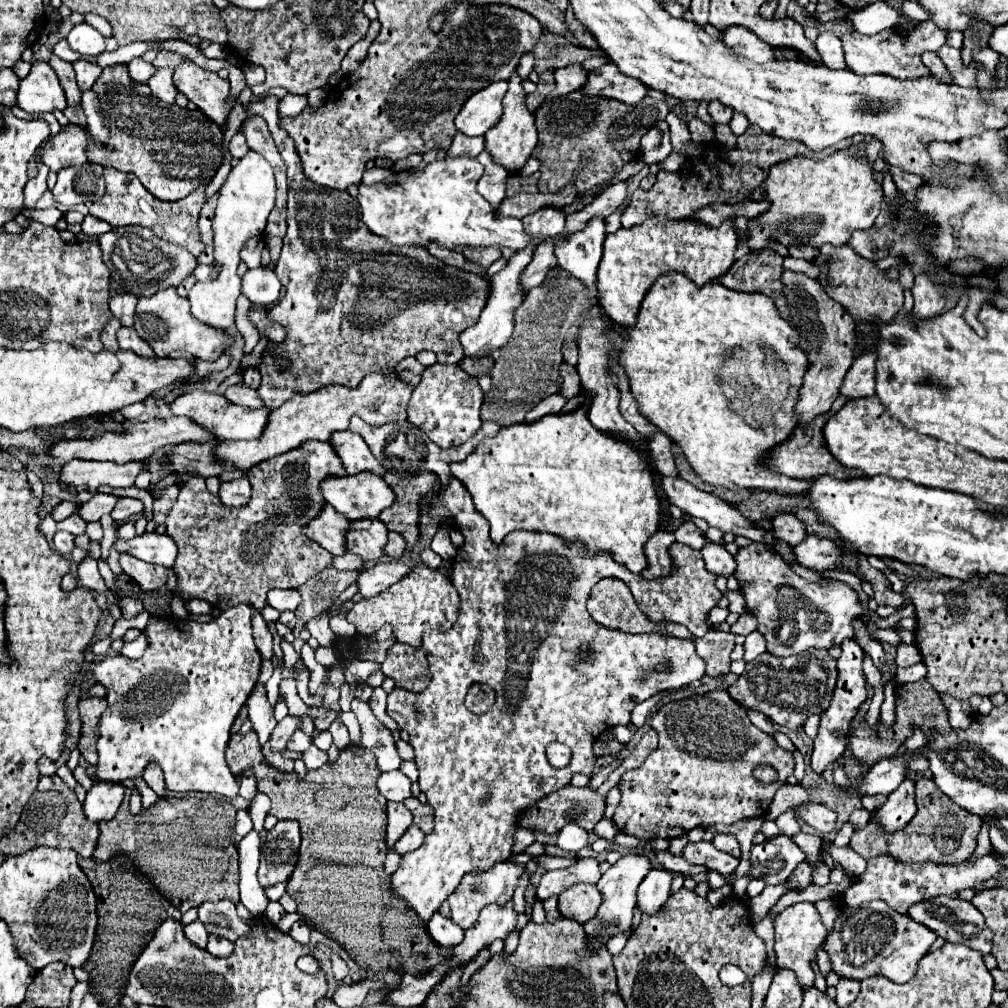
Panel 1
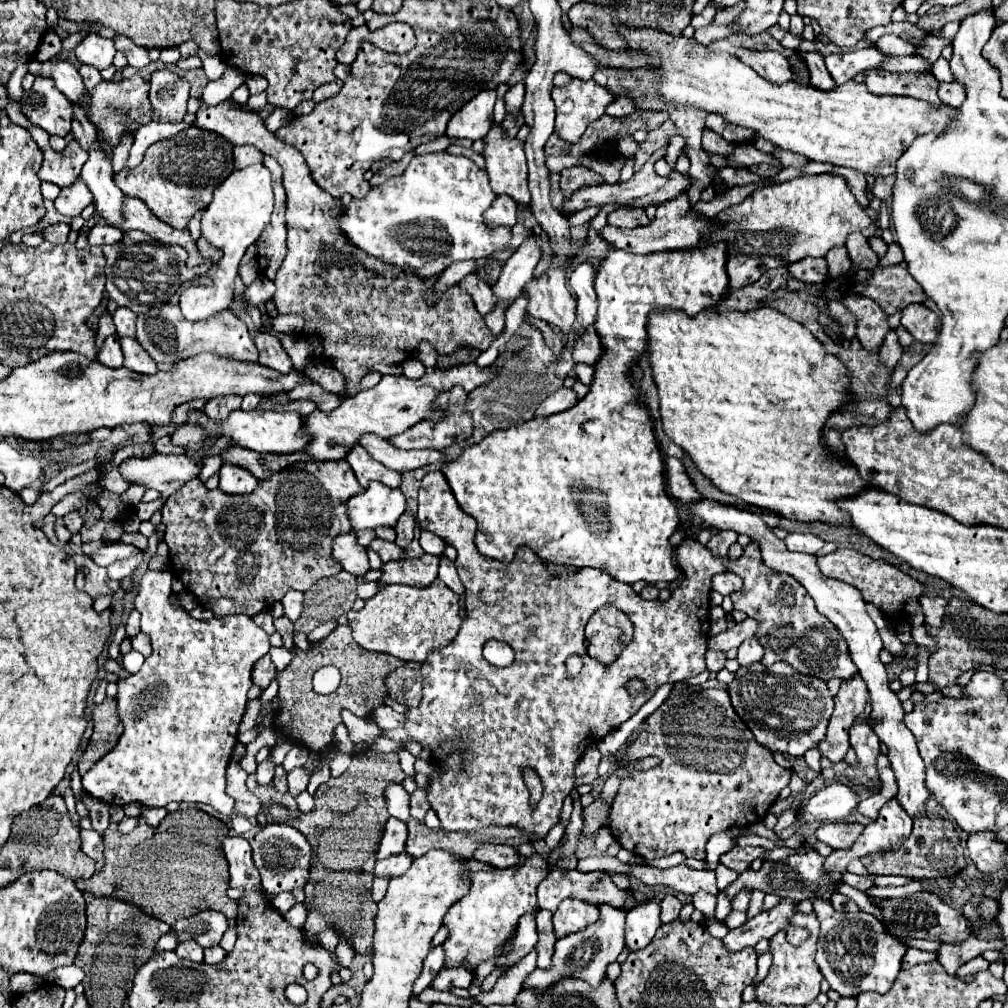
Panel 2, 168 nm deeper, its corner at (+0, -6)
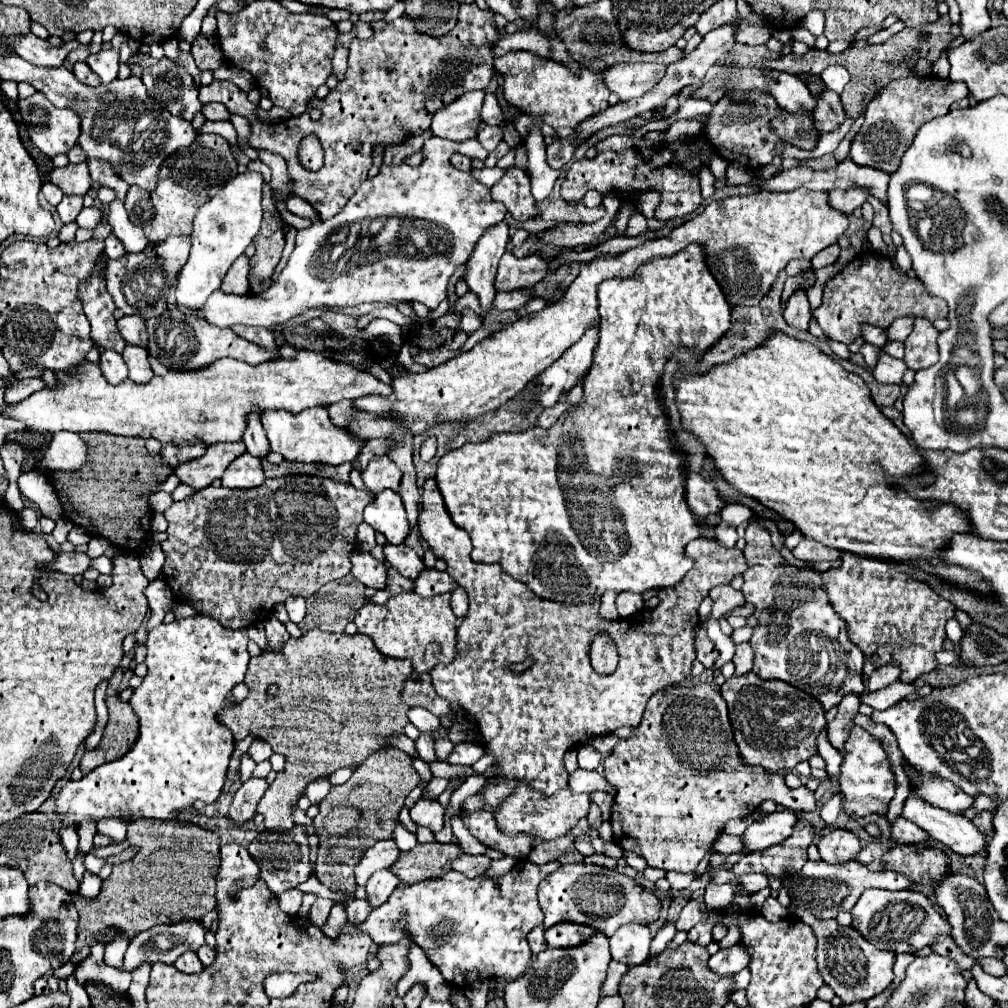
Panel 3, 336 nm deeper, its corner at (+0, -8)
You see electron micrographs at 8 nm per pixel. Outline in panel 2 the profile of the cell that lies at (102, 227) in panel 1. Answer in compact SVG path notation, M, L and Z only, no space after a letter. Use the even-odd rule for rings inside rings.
M92 226L88 230L88 244L90 246L104 246L104 244L116 244L120 242L122 232L112 226Z

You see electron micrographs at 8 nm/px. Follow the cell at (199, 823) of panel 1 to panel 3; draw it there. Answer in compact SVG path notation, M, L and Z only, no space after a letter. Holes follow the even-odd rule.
M138 820L128 824L126 840L130 846L138 846L140 852L134 860L112 868L110 878L102 882L98 898L84 900L80 894L72 894L80 916L80 930L96 934L112 926L134 936L158 924L200 920L216 908L214 878L220 864L220 840L216 832L182 822L160 824L156 820Z

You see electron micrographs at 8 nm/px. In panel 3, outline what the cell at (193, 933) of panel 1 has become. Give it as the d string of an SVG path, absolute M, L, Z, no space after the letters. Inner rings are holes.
M184 952L184 954L174 962L174 966L176 966L180 972L186 972L186 974L196 974L196 972L200 972L200 970L204 968L202 962L198 960L196 952Z

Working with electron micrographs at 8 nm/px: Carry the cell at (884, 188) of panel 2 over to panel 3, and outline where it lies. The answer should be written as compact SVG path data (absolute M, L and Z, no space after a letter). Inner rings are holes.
M850 188L850 190L832 190L828 192L828 204L834 208L834 210L840 210L844 214L852 214L856 208L860 208L866 198L870 194L864 192L864 190L858 190L858 188Z

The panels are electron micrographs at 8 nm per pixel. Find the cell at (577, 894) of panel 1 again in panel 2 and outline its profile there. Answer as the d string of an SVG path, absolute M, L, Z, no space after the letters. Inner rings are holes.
M564 900L554 912L554 934L558 938L584 930L598 920L598 908L586 900Z

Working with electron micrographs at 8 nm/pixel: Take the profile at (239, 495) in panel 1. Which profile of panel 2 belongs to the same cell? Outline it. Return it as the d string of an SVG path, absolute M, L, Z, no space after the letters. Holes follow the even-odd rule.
M224 466L220 468L220 490L224 494L250 494L256 488L258 480L252 478L246 470L238 466Z

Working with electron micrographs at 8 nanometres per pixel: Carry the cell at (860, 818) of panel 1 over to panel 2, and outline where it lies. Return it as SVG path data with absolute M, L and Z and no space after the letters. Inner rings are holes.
M824 822L816 830L816 838L826 842L832 848L850 848L856 838L862 834L862 824L846 824L846 822Z

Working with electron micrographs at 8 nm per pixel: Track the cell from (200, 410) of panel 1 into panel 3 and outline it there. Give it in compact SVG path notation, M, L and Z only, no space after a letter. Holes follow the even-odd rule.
M308 408L308 412L300 412L300 416L292 416L290 412L268 410L262 416L264 430L270 440L272 452L278 452L288 462L304 462L304 464L328 464L340 466L342 462L352 462L364 446L364 438L352 436L346 430L332 424L328 412L324 408Z

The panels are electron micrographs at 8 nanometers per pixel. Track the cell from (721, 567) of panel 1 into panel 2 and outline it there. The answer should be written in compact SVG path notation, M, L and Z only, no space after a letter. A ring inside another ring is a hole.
M722 572L722 574L716 574L712 578L712 588L716 592L724 594L724 596L740 590L740 586L742 586L742 578L736 576L736 574L732 574L732 572Z

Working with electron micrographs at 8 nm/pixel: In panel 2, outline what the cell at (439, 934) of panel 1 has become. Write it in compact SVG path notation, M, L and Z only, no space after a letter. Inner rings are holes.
M434 946L430 948L426 960L424 960L424 968L422 968L422 974L420 978L414 982L414 994L420 994L424 988L430 986L432 978L436 976L436 972L444 966L444 946Z

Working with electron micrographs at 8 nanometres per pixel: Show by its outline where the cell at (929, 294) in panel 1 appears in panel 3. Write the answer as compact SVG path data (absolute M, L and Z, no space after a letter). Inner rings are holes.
M916 318L912 334L904 340L906 356L904 362L910 370L922 370L938 360L938 346L936 346L938 332L932 328L930 320Z

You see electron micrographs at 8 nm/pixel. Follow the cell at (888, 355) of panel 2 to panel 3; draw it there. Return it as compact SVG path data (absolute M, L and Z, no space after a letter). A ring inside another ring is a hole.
M914 316L898 318L898 320L886 330L888 340L900 340L900 342L904 342L906 336L912 332L912 328L914 328Z

